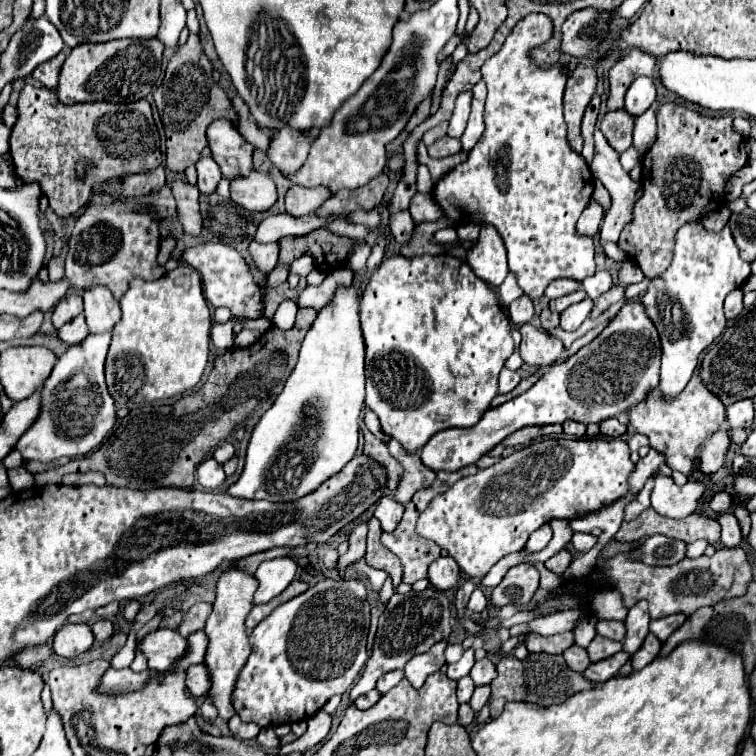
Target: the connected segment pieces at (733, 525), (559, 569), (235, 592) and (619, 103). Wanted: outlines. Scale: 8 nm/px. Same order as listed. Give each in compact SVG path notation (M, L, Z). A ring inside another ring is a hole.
M726 511L726 513L720 513L718 515L718 523L722 527L722 533L720 533L720 541L724 543L724 547L736 547L742 543L742 533L740 533L740 525L738 525L738 519Z
M562 549L556 557L550 557L544 565L546 565L548 571L552 571L556 575L562 575L566 571L566 567L570 565L570 561L572 561L572 555L566 549Z
M230 565L218 579L216 583L216 601L214 601L214 609L206 621L206 635L210 639L208 643L208 651L206 651L206 667L212 673L212 689L208 693L208 697L212 697L220 717L224 721L228 721L234 715L234 707L230 701L230 693L232 687L238 679L240 667L244 667L244 661L250 655L250 643L248 643L248 635L246 635L246 627L244 627L244 619L248 617L250 609L252 609L252 597L258 589L258 579L250 573L246 573L244 569L240 569L238 565Z
M632 49L628 55L616 61L610 69L610 93L608 93L608 111L616 111L624 107L624 95L634 79L652 77L656 73L656 57Z

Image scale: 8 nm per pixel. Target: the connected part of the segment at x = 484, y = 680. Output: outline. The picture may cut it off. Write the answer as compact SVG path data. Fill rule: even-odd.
M484 657L484 659L474 663L474 667L470 671L470 677L476 685L490 685L496 679L496 667L488 657Z

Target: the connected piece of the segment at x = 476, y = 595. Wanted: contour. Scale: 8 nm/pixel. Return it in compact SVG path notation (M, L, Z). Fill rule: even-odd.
M476 589L476 591L470 595L470 599L468 599L468 603L466 603L466 609L480 613L484 607L486 607L486 597L484 597L482 589Z

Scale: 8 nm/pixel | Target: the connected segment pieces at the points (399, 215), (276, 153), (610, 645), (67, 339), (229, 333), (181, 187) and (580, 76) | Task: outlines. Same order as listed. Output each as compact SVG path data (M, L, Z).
M396 211L396 213L390 213L388 219L390 219L392 237L396 239L396 243L404 245L414 231L414 221L412 221L410 213L408 211Z
M282 127L270 143L270 161L286 175L296 173L306 161L316 135L318 131L292 131L292 127Z
M596 635L592 639L592 643L588 645L588 655L590 655L590 661L602 661L602 659L608 659L610 655L622 651L622 643L616 643L616 641L610 641L610 639L604 639L600 635Z
M78 315L76 319L72 319L70 323L66 323L64 327L58 329L60 341L64 341L64 343L68 343L68 345L80 343L86 335L88 335L88 325L86 325L86 321L84 321L84 315Z
M230 319L230 321L226 321L226 323L218 323L218 321L212 323L210 339L212 339L212 345L214 345L216 349L226 351L226 349L233 347L233 327L234 319Z
M176 179L168 185L170 185L172 195L178 203L178 215L180 215L180 221L184 225L184 231L188 235L198 237L200 231L202 231L202 217L200 217L200 211L198 211L198 195L200 195L198 187L184 183L180 179Z
M578 63L576 69L570 73L566 91L564 91L564 119L568 125L568 143L570 147L580 153L582 151L582 135L580 135L580 121L586 111L586 105L596 93L596 73L598 63Z

